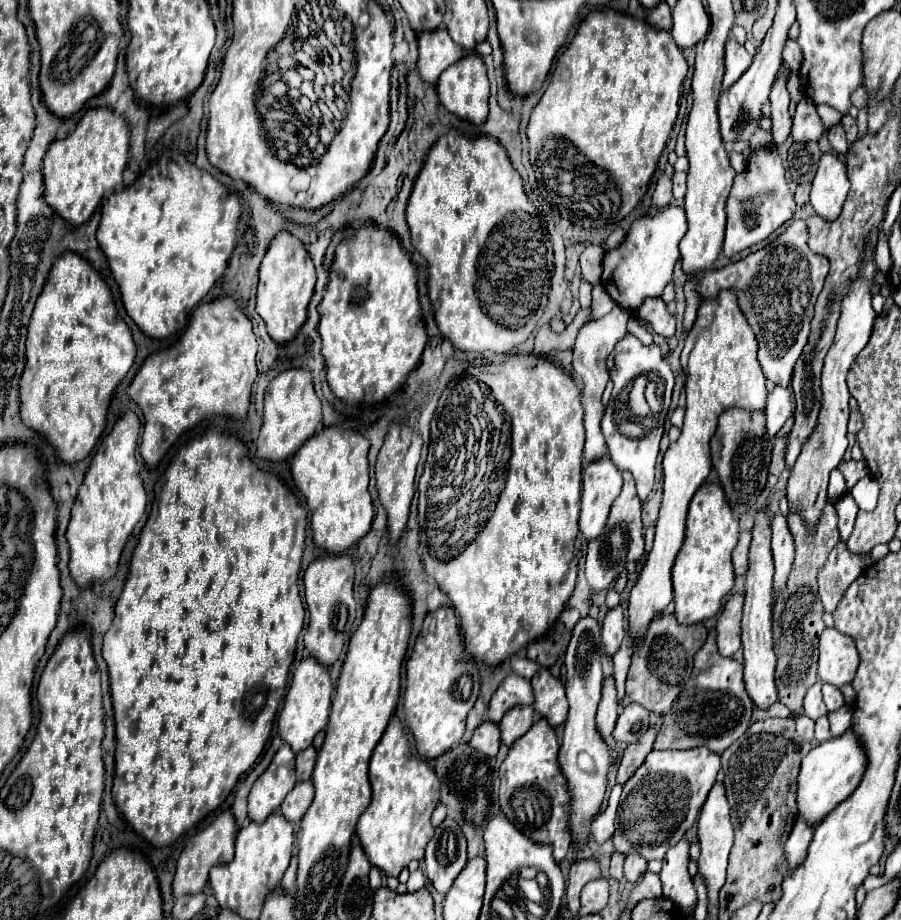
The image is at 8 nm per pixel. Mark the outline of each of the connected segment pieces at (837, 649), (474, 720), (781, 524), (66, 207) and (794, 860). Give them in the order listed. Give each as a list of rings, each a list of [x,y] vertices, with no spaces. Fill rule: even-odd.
[[[826,629],[820,637],[820,661],[818,675],[824,683],[842,687],[852,683],[860,655],[854,639],[840,633],[838,629]]]
[[[478,697],[478,701],[476,701],[476,705],[472,707],[472,711],[468,713],[468,721],[466,721],[466,729],[470,729],[470,731],[474,731],[482,721],[486,719],[486,705],[482,703],[482,699]]]
[[[778,511],[772,517],[772,555],[774,555],[774,593],[780,593],[786,587],[788,573],[794,561],[794,539],[788,529],[786,517]]]
[[[108,107],[88,109],[76,129],[66,139],[56,139],[44,157],[42,197],[46,203],[54,207],[66,223],[74,227],[84,225],[104,197],[122,183],[122,173],[128,163],[128,141],[130,127],[124,117]]]
[[[798,819],[788,841],[786,841],[786,861],[790,863],[790,867],[796,867],[802,863],[802,859],[806,857],[806,851],[810,847],[810,839],[814,837],[814,825],[806,823],[804,819]]]

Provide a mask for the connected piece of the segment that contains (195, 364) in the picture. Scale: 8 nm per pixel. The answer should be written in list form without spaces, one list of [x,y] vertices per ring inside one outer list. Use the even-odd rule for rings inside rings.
[[[232,297],[200,305],[190,327],[178,345],[152,353],[138,369],[126,395],[140,407],[144,429],[140,454],[150,469],[158,467],[174,441],[206,417],[226,415],[246,419],[252,385],[256,379],[256,335],[250,319],[240,311]]]

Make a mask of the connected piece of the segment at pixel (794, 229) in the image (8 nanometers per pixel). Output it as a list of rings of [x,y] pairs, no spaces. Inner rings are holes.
[[[796,219],[776,241],[772,241],[770,245],[766,245],[766,249],[760,249],[736,263],[730,263],[718,271],[706,271],[700,279],[700,283],[696,285],[696,293],[700,295],[702,301],[706,299],[714,299],[722,289],[730,289],[736,293],[738,297],[738,305],[742,309],[742,313],[746,315],[754,335],[756,335],[756,341],[758,341],[758,361],[764,369],[764,375],[766,379],[770,379],[772,383],[776,385],[790,385],[792,381],[792,371],[794,371],[794,365],[806,345],[806,339],[808,339],[808,333],[810,333],[810,321],[812,321],[812,315],[814,315],[814,303],[816,303],[816,297],[818,293],[822,291],[822,283],[828,275],[828,259],[818,255],[818,253],[812,253],[808,249],[808,227],[806,227],[806,221],[804,219]]]

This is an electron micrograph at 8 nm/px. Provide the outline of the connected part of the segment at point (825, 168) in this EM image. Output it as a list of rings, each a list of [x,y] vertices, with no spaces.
[[[830,153],[822,155],[810,189],[810,205],[814,213],[826,221],[838,219],[848,189],[850,189],[850,181],[846,177],[844,163]]]

